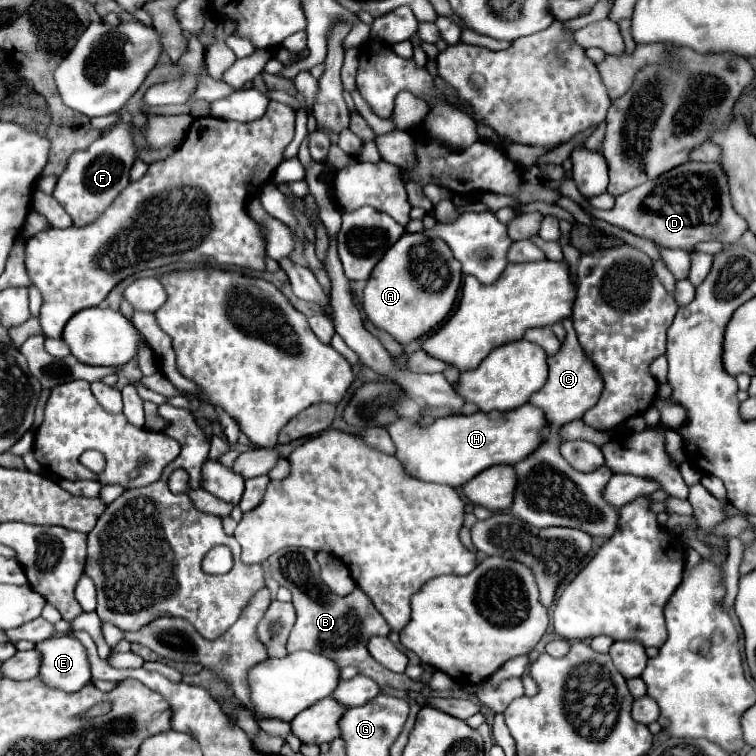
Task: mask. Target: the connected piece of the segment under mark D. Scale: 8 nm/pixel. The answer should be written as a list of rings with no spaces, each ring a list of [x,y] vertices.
[[[688,161],[678,165],[660,177],[642,183],[640,187],[616,197],[614,209],[600,210],[590,206],[581,195],[574,180],[565,179],[564,169],[560,165],[538,164],[547,180],[559,183],[559,191],[594,215],[610,225],[626,229],[638,237],[648,237],[668,249],[684,249],[690,251],[700,241],[720,241],[720,243],[734,243],[738,241],[744,231],[748,229],[746,219],[742,219],[732,203],[730,203],[730,187],[728,175],[724,173],[720,163],[702,163],[702,161]]]

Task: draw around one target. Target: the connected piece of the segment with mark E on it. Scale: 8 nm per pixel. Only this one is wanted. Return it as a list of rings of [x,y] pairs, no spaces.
[[[70,635],[36,643],[42,653],[40,677],[62,691],[78,691],[90,683],[90,663],[84,645]]]

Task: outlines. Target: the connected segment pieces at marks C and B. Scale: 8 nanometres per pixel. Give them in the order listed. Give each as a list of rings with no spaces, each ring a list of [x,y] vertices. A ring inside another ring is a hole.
[[[566,318],[562,321],[566,329],[566,339],[562,341],[562,347],[556,355],[548,357],[548,379],[540,391],[536,391],[530,397],[530,403],[544,409],[546,419],[550,421],[552,429],[560,429],[562,425],[580,419],[582,413],[586,413],[590,407],[596,405],[604,391],[604,381],[600,371],[594,367],[594,363],[586,357],[584,349],[580,347],[576,339],[576,331],[572,327],[572,319]]]
[[[284,547],[272,557],[268,557],[270,573],[278,581],[278,585],[284,585],[292,593],[292,605],[296,609],[296,625],[288,639],[288,651],[294,653],[298,649],[308,649],[314,653],[322,653],[334,661],[338,661],[338,667],[354,665],[360,669],[362,675],[372,677],[380,687],[390,685],[394,689],[402,691],[422,691],[424,685],[414,685],[406,675],[390,673],[386,667],[378,665],[366,649],[366,641],[372,635],[388,635],[392,629],[386,623],[386,619],[380,615],[380,611],[374,607],[370,597],[356,587],[350,595],[340,597],[334,595],[326,583],[320,577],[320,565],[316,561],[316,553],[312,549],[304,547]]]

